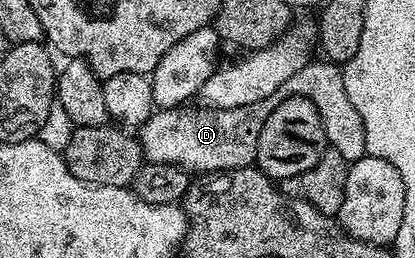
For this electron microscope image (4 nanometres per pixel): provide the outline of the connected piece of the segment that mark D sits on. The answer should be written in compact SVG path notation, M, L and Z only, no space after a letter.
M330 60L322 61L308 62L305 68L301 68L301 72L297 72L297 76L289 76L289 80L285 80L285 84L281 84L273 96L265 96L265 100L257 100L257 104L245 104L245 108L156 109L137 130L144 159L157 164L180 166L188 172L200 170L203 176L252 165L257 156L257 140L261 140L261 128L265 128L265 120L269 120L269 112L273 112L281 100L301 96L313 100L319 109L321 124L325 124L325 136L334 150L341 152L349 164L357 161L367 154L365 124L357 114L357 108L353 108L349 92L345 92L342 69Z

